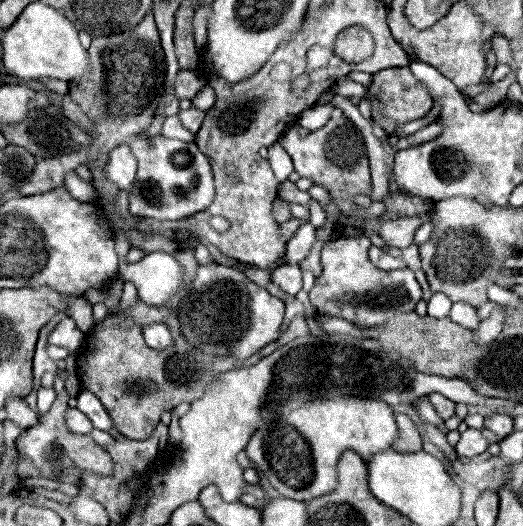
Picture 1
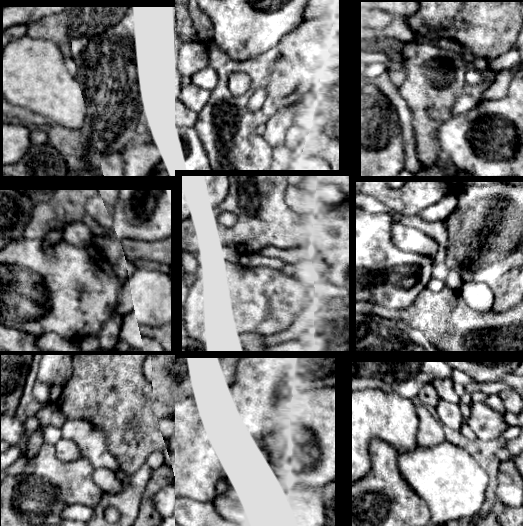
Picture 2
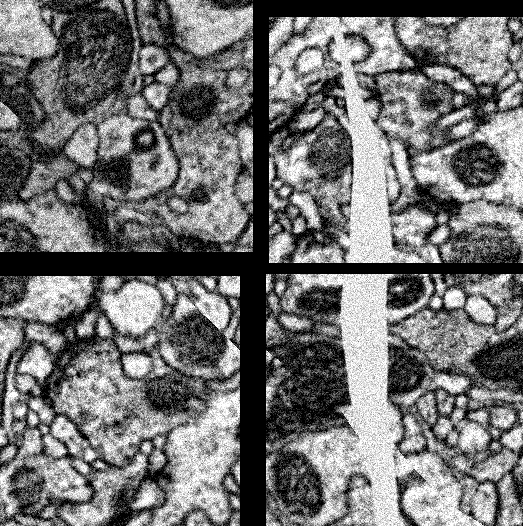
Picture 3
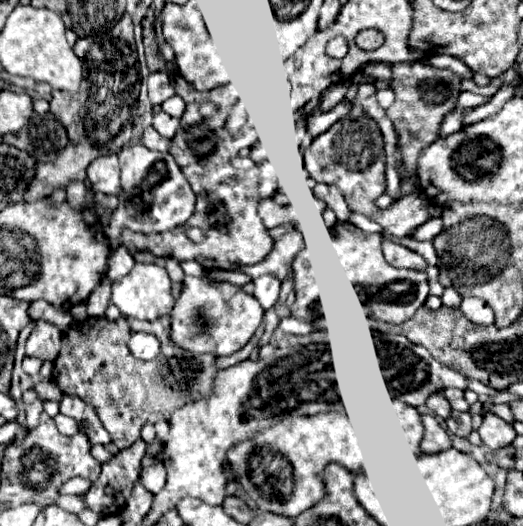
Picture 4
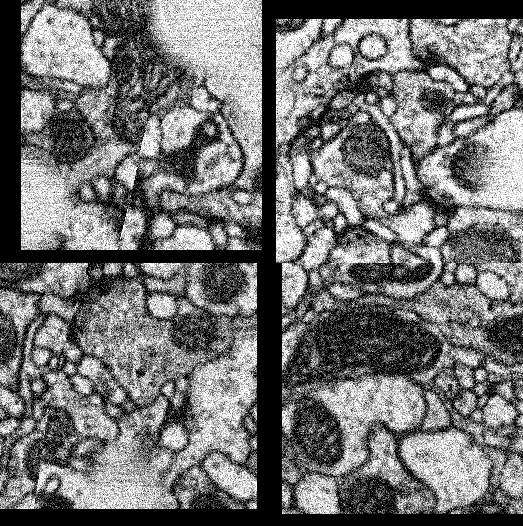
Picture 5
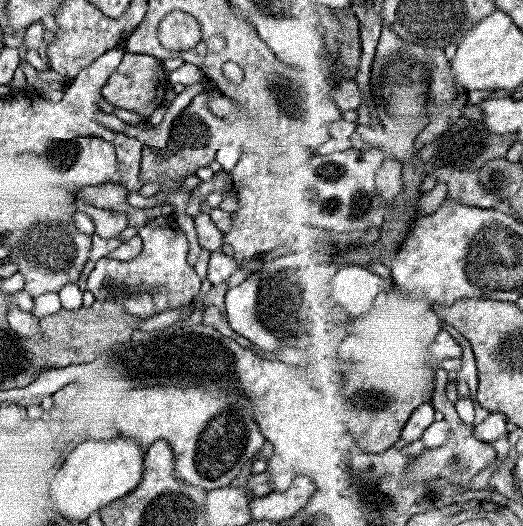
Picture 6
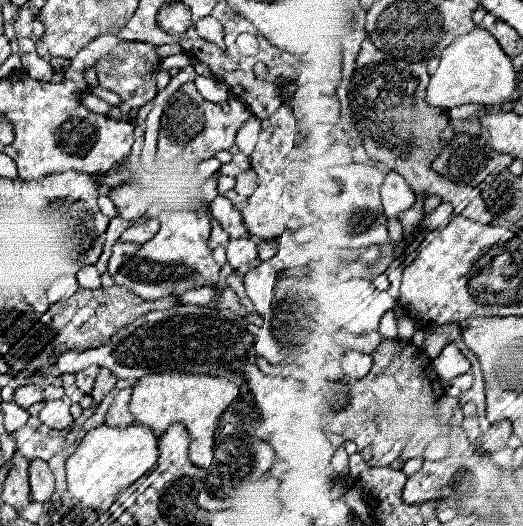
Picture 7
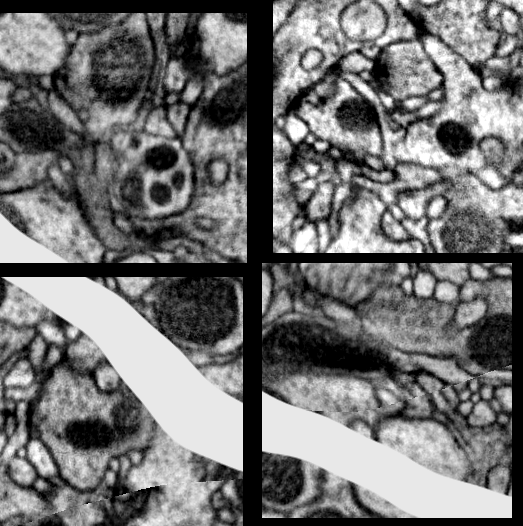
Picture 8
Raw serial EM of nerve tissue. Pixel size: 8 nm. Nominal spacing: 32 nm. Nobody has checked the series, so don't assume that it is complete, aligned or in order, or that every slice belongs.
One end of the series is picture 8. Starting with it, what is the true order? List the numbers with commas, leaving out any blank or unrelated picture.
8, 6, 1, 7, 3, 5, 4, 2

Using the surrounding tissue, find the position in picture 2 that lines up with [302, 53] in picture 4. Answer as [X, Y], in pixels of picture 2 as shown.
[286, 43]

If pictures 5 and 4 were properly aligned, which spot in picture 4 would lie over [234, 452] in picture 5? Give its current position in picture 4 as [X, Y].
[208, 495]

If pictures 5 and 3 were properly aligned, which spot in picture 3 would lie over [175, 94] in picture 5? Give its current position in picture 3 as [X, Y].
[113, 102]

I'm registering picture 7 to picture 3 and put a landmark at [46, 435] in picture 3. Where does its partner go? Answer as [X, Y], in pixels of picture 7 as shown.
[443, 435]

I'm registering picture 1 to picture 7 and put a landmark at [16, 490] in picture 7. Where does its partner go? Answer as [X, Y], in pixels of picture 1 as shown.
[512, 517]

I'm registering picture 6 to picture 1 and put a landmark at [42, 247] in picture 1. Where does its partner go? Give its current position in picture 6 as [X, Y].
[469, 260]

